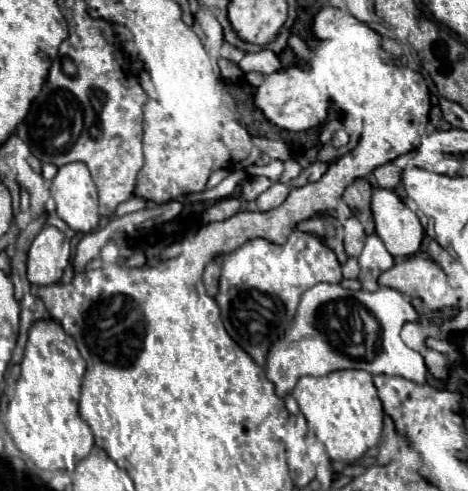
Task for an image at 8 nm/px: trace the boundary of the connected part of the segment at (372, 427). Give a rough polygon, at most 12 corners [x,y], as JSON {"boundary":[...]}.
{"boundary":[[373,376],[299,378],[291,396],[335,462],[379,444]]}

